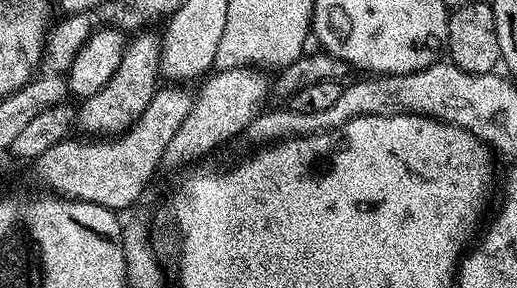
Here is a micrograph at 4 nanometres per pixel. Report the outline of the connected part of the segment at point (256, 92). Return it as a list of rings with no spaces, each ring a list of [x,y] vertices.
[[[250,66],[209,73],[199,83],[200,91],[195,91],[190,112],[186,120],[182,120],[182,128],[178,128],[178,132],[174,132],[174,140],[166,144],[163,161],[167,165],[169,163],[172,166],[180,166],[183,162],[214,149],[235,134],[243,135],[250,120],[261,113],[265,105],[264,97],[270,94],[270,78],[264,74],[267,73],[263,69]]]

